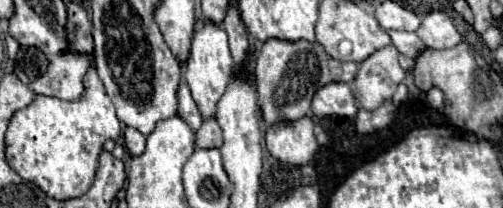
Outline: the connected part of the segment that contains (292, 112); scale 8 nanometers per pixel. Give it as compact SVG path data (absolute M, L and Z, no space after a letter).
M268 39L254 65L256 75L256 91L258 91L258 103L262 109L262 117L268 125L278 123L282 119L300 119L308 115L312 97L316 89L340 81L350 83L358 71L358 63L342 63L326 55L324 47L320 43L308 43L304 39L300 41L284 41L284 39Z

